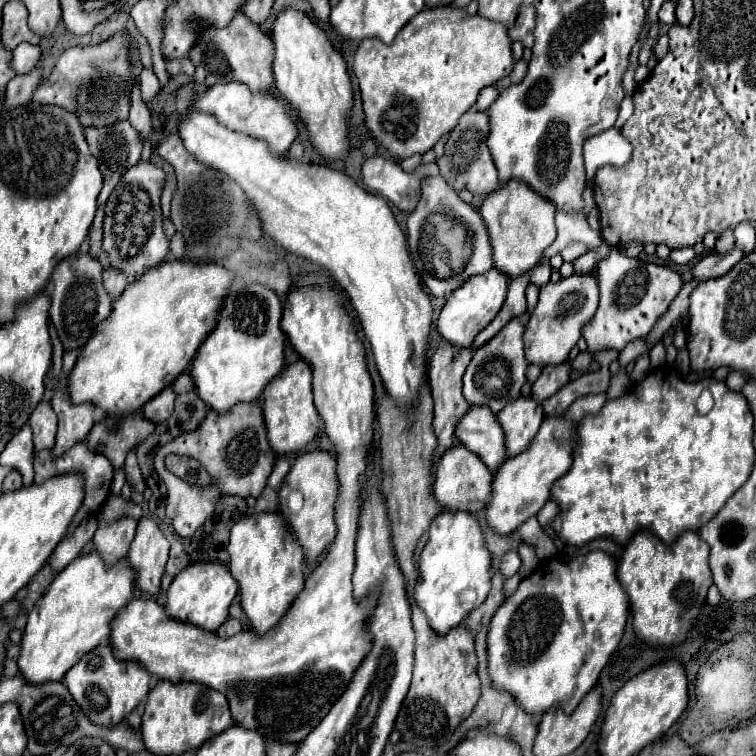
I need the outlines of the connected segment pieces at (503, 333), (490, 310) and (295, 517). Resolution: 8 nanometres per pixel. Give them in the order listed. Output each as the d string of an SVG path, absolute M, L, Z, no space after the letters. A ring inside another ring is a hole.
M512 318L488 344L478 348L472 356L472 362L468 364L464 372L464 388L462 394L470 406L488 406L492 414L498 414L508 402L520 398L520 388L526 382L526 370L528 360L524 356L524 324L520 318Z
M492 268L486 274L472 276L470 280L466 280L460 290L456 290L448 296L448 300L440 312L438 324L436 324L438 334L454 346L470 348L474 338L478 336L478 332L482 328L486 328L496 318L496 314L500 312L500 308L506 300L506 288L508 288L508 278L502 272L498 272L496 268Z
M308 452L298 456L298 460L294 462L294 466L290 468L290 472L286 474L282 486L280 486L280 508L286 514L288 524L292 526L296 538L300 540L306 560L312 564L316 562L332 544L334 536L336 536L336 520L334 520L334 512L336 512L336 498L338 498L338 474L336 474L336 454L332 452ZM290 492L300 492L304 496L304 504L298 512L290 512L286 506L286 500L290 496Z

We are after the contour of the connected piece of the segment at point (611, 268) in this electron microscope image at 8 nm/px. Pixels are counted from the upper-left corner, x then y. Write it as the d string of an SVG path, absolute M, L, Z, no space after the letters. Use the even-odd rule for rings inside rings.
M620 248L610 250L612 250L610 256L598 264L598 278L600 278L598 310L594 318L582 328L582 338L586 340L590 354L598 354L602 350L620 352L628 342L636 338L646 338L682 288L682 278L676 270L660 264L640 262L638 258L626 258L624 254L618 252ZM636 282L642 284L640 294L636 294Z

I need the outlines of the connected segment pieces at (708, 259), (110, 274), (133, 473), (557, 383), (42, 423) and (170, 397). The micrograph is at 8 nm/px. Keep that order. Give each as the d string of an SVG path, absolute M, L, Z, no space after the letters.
M734 246L728 254L712 252L712 254L704 256L704 258L692 268L694 278L698 278L698 280L710 280L710 278L724 276L724 272L728 272L742 256L744 256L744 250L742 250L740 246Z
M106 268L104 270L104 288L108 290L112 300L118 300L120 294L124 292L128 280L124 276L124 272L116 272L116 268Z
M130 450L128 456L126 456L124 472L126 472L126 482L128 482L134 490L142 492L142 490L146 488L144 478L142 478L142 474L140 474L140 468L138 468L138 464L136 464L136 454L134 454L134 450Z
M556 364L556 366L546 366L540 374L540 378L532 386L532 398L534 400L548 400L556 392L560 392L568 382L570 382L570 364Z
M40 402L28 420L34 434L34 452L44 448L54 448L56 440L56 414L48 402Z
M168 386L164 388L160 394L156 394L152 400L148 400L142 408L144 416L148 416L148 420L152 420L154 424L158 422L164 422L170 418L172 410L174 410L174 400L176 400L176 394L174 390Z

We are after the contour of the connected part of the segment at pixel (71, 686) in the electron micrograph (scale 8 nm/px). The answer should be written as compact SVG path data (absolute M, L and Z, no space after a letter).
M102 642L100 646L84 654L80 662L66 672L64 680L68 692L72 694L76 704L86 712L86 716L94 724L104 724L104 726L112 726L124 720L150 690L148 670L132 660L116 658L110 642Z

